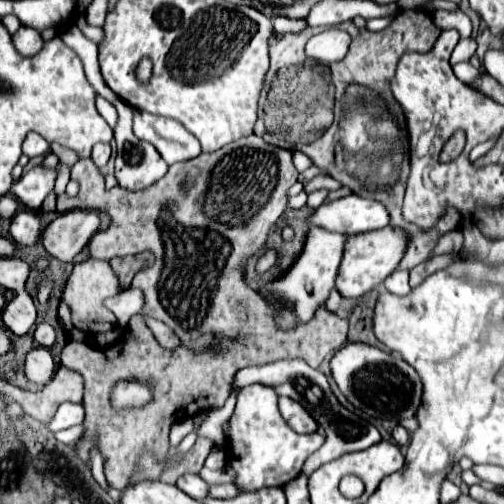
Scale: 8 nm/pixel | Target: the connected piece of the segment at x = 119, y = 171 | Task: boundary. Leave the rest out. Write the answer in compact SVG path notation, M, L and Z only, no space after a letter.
M111 94L107 98L111 104L117 106L117 112L119 112L119 122L117 122L117 128L115 128L115 140L117 140L117 160L115 160L115 176L119 180L119 184L127 190L143 190L147 186L151 186L153 182L157 182L165 172L167 172L167 164L165 160L159 156L159 152L155 150L153 144L149 142L141 142L139 138L133 136L131 132L131 120L133 120L133 108L123 102L119 96Z

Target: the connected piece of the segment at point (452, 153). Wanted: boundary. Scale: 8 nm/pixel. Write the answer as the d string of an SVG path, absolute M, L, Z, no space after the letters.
M457 130L455 136L451 136L451 138L445 142L445 146L443 146L441 154L439 154L439 160L441 160L441 162L451 162L453 158L457 158L457 156L461 154L463 146L465 146L465 134L463 134L463 130Z

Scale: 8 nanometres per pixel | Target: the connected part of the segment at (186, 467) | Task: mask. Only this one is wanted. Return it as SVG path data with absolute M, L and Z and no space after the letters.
M197 436L197 442L195 446L185 454L183 462L179 464L179 468L175 470L169 470L163 474L163 482L167 484L175 484L179 476L187 474L187 472L193 472L193 474L199 474L199 470L203 468L203 462L205 458L209 456L209 452L215 448L215 442L211 438L205 438L205 436Z

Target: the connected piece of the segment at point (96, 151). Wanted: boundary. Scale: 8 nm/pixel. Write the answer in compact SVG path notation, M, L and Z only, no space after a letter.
M95 144L95 146L93 146L91 158L93 158L93 162L95 162L99 168L107 164L109 156L111 156L111 146L109 146L109 144Z

